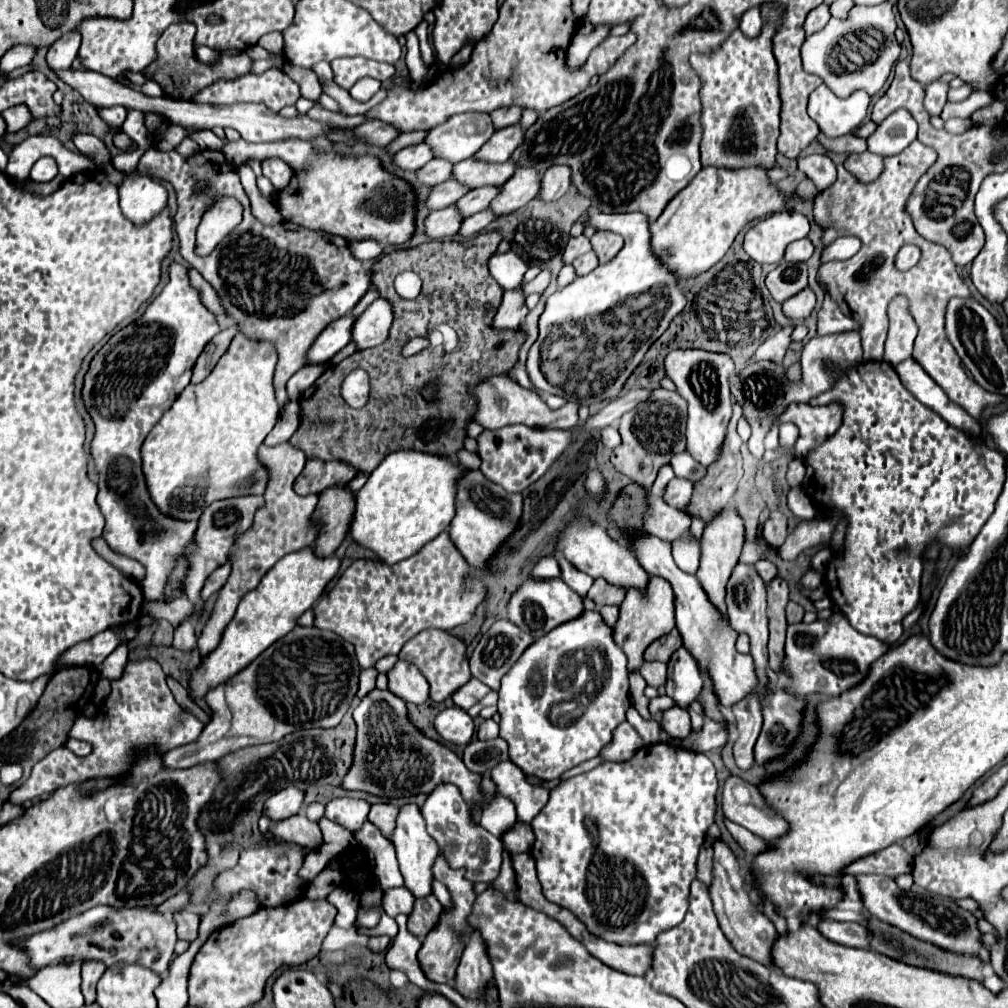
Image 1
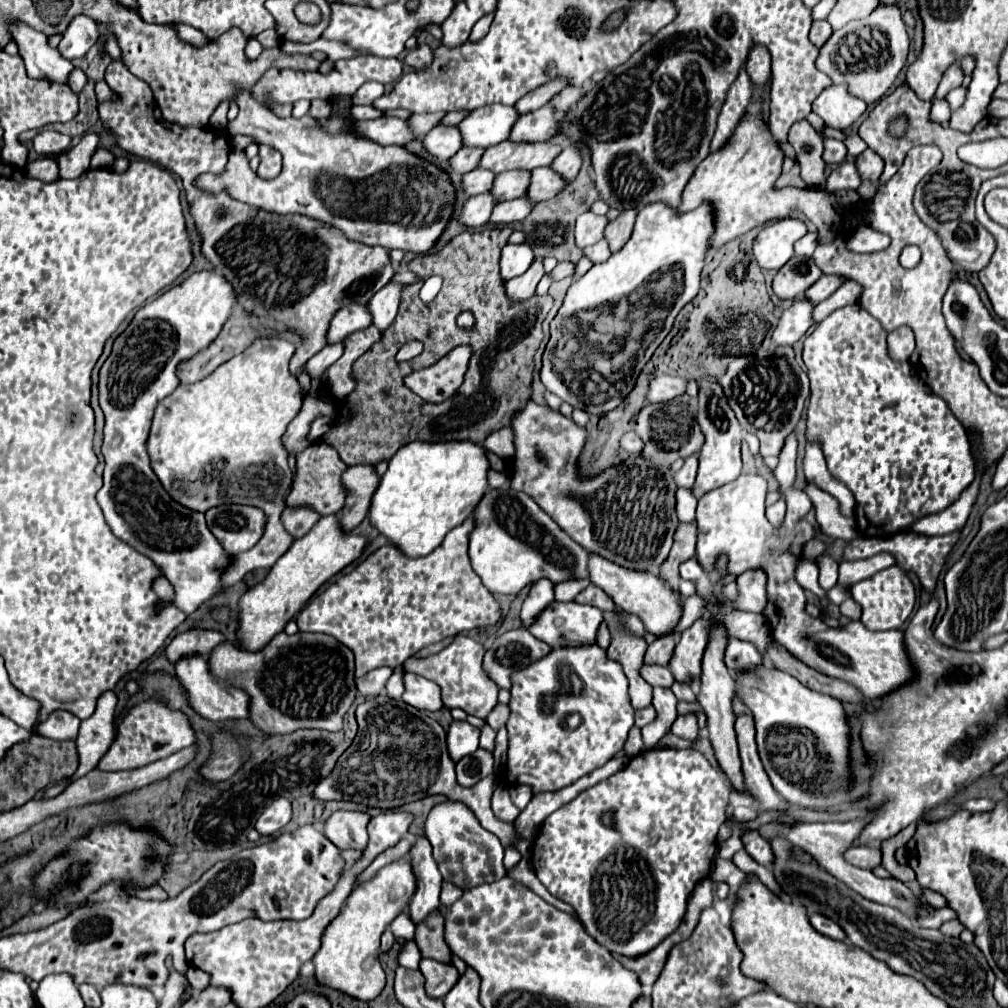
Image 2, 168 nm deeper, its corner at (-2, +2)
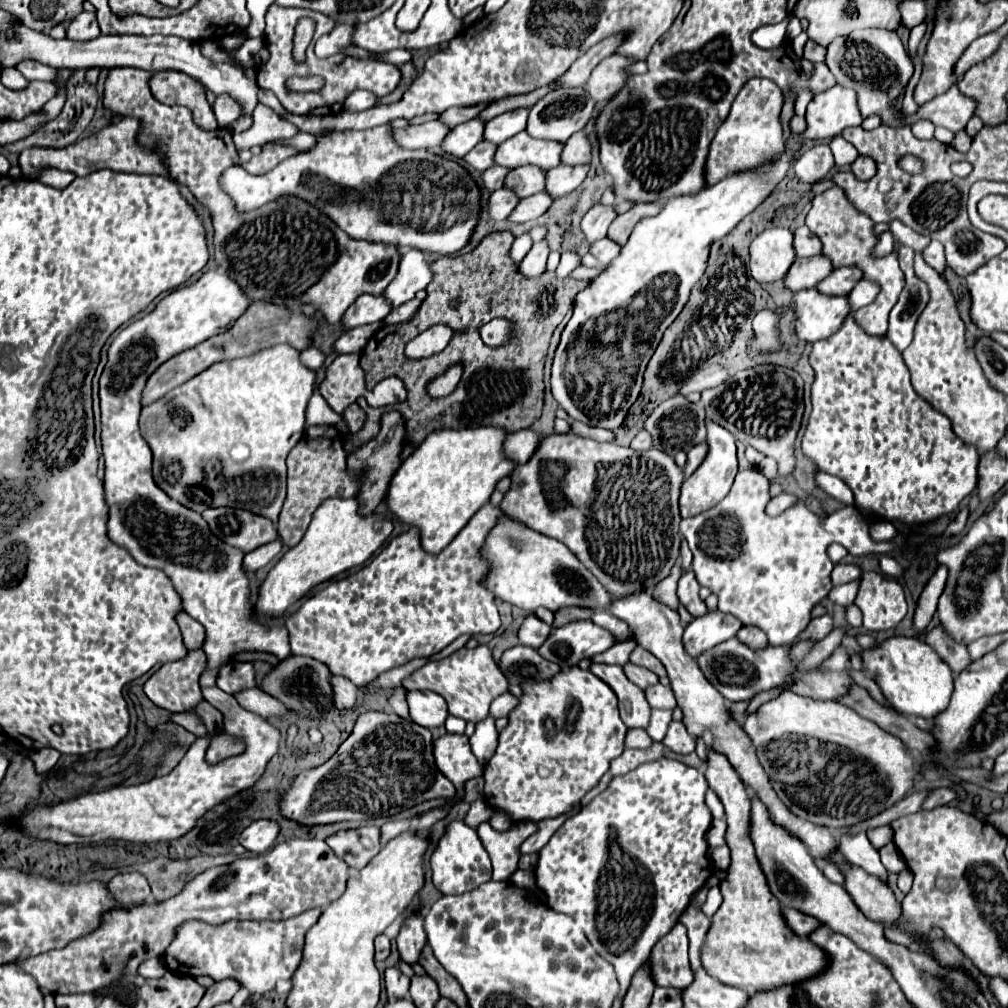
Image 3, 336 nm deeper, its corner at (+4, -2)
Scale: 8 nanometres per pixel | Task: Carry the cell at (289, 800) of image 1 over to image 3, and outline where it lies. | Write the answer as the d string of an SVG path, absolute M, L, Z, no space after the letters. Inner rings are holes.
M259 818L241 832L239 842L247 850L251 850L255 854L261 854L261 852L265 852L265 850L269 850L273 846L277 834L279 834L279 824L275 820Z

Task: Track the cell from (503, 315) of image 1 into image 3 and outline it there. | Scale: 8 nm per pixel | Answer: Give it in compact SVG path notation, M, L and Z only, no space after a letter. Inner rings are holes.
M537 242L529 254L523 258L519 270L525 278L537 278L539 274L545 272L545 262L547 262L547 254L549 254L549 248L545 242Z

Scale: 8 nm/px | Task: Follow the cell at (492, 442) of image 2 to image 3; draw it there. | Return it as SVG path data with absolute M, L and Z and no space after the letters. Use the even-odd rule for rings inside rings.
M531 428L507 434L505 446L503 446L505 458L509 458L509 460L513 460L517 464L523 464L533 456L537 442L539 442L539 436Z

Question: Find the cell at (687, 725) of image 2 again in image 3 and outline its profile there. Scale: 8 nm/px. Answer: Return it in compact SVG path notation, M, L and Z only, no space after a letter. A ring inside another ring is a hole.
M675 720L669 724L663 744L677 754L691 754L695 750L695 738L689 738L689 732L685 732L685 724Z

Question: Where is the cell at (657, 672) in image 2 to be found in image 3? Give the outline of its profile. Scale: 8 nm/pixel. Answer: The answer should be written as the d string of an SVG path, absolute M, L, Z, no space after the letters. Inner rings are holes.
M627 662L627 664L623 666L623 670L625 670L627 678L629 678L633 684L637 684L639 688L643 688L643 690L659 684L657 674L653 674L651 670L645 670L645 668L641 668L641 666L635 666L635 664L631 664L631 662Z

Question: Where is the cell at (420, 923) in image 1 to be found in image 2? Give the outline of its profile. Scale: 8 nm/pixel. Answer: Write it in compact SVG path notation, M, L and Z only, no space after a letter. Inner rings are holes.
M439 912L431 914L427 922L421 922L415 930L415 942L423 958L433 958L443 964L451 964L451 950L443 942L443 916Z

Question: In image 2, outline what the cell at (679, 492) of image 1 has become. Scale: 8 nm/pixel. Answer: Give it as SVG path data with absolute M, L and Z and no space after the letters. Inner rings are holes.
M699 454L689 456L689 458L685 460L685 464L683 464L683 468L675 474L675 480L679 482L681 488L691 488L691 486L693 486L695 476L697 476L697 458L699 458Z

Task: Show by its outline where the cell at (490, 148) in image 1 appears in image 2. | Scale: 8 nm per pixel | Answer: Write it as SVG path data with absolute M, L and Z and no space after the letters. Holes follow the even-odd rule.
M543 106L535 112L521 114L513 126L509 140L513 142L543 142L559 134L561 120L551 106Z

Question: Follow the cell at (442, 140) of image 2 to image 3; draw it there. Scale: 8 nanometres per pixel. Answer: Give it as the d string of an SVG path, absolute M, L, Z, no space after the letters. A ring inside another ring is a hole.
M481 120L463 122L463 124L449 130L449 138L445 138L445 142L441 142L441 148L451 156L461 158L475 144L481 142L481 132L483 132L483 122Z

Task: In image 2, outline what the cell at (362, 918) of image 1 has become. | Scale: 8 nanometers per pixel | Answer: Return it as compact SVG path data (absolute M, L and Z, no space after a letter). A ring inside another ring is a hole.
M391 862L371 880L357 884L339 916L325 928L321 948L313 956L317 984L339 990L355 1000L375 1000L385 988L385 972L379 964L379 938L383 930L409 906L415 888L415 874L409 862Z

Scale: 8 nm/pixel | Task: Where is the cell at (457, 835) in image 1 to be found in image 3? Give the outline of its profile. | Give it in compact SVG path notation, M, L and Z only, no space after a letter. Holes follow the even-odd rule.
M451 820L447 824L445 834L439 838L435 852L431 854L431 872L435 888L443 894L463 894L491 880L489 854L483 842L479 840L477 832L463 820Z

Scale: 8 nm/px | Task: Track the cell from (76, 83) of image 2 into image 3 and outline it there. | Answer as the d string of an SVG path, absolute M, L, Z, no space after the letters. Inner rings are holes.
M31 60L19 62L19 64L17 64L17 70L19 70L27 80L49 80L49 82L55 82L55 80L57 80L57 74L59 74L57 68L45 66L45 64L41 64L41 62L37 64L37 62L31 62Z

